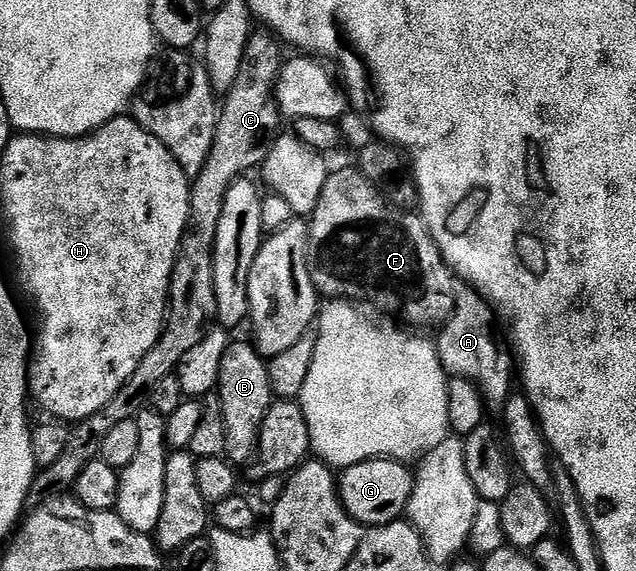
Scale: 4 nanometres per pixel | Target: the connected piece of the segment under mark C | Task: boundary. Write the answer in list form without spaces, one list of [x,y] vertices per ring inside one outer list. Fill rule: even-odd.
[[[266,29],[252,30],[245,45],[244,57],[241,58],[241,69],[237,70],[237,81],[225,94],[219,108],[217,133],[213,137],[213,149],[209,149],[209,161],[205,169],[191,183],[191,200],[189,201],[189,221],[181,237],[179,256],[171,274],[171,284],[167,294],[167,317],[161,337],[137,365],[137,373],[117,389],[113,401],[105,405],[93,417],[83,419],[69,430],[69,441],[61,457],[53,465],[36,470],[35,480],[27,494],[26,506],[34,509],[45,501],[58,499],[74,492],[77,477],[89,461],[99,458],[101,445],[105,437],[120,421],[135,418],[151,402],[153,388],[165,377],[175,374],[177,365],[197,341],[206,335],[217,320],[217,293],[213,289],[213,253],[217,237],[217,221],[221,219],[225,197],[237,180],[244,178],[254,169],[262,168],[271,145],[280,130],[281,116],[279,106],[275,103],[275,82],[285,62],[284,48],[280,40]]]

